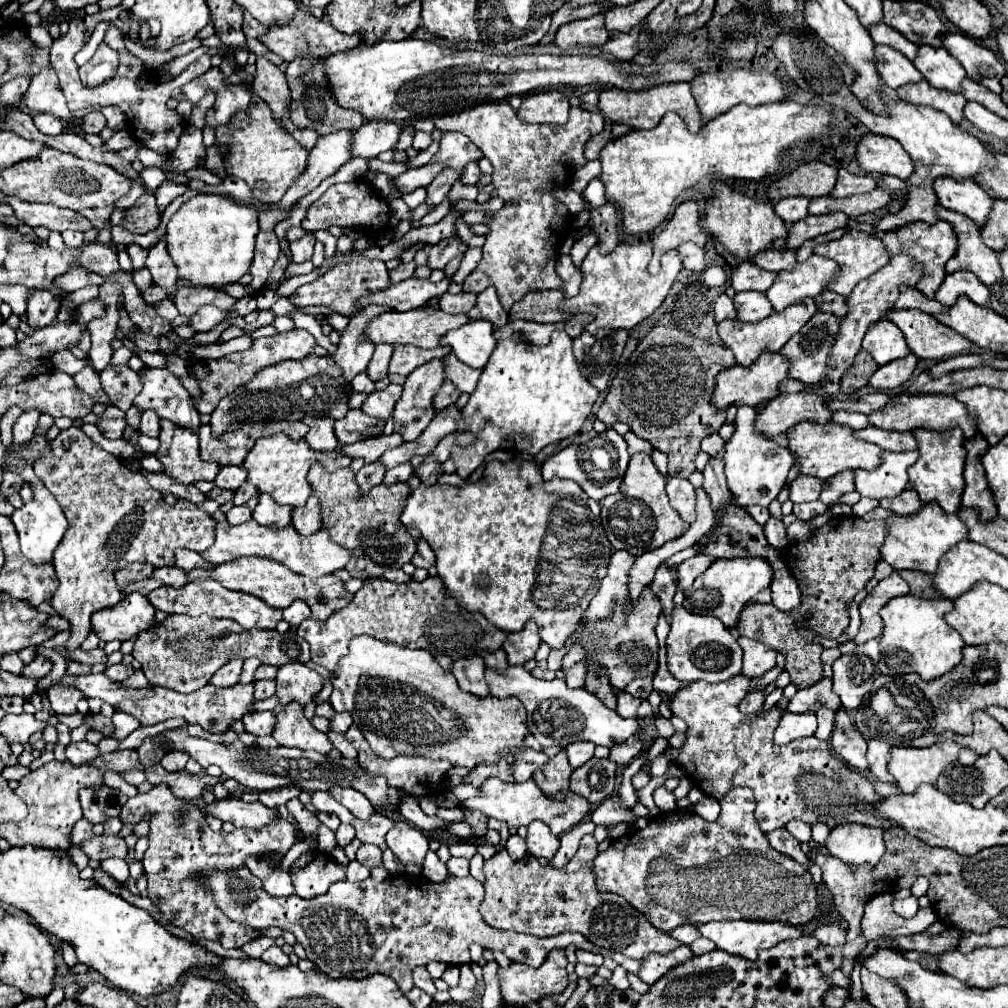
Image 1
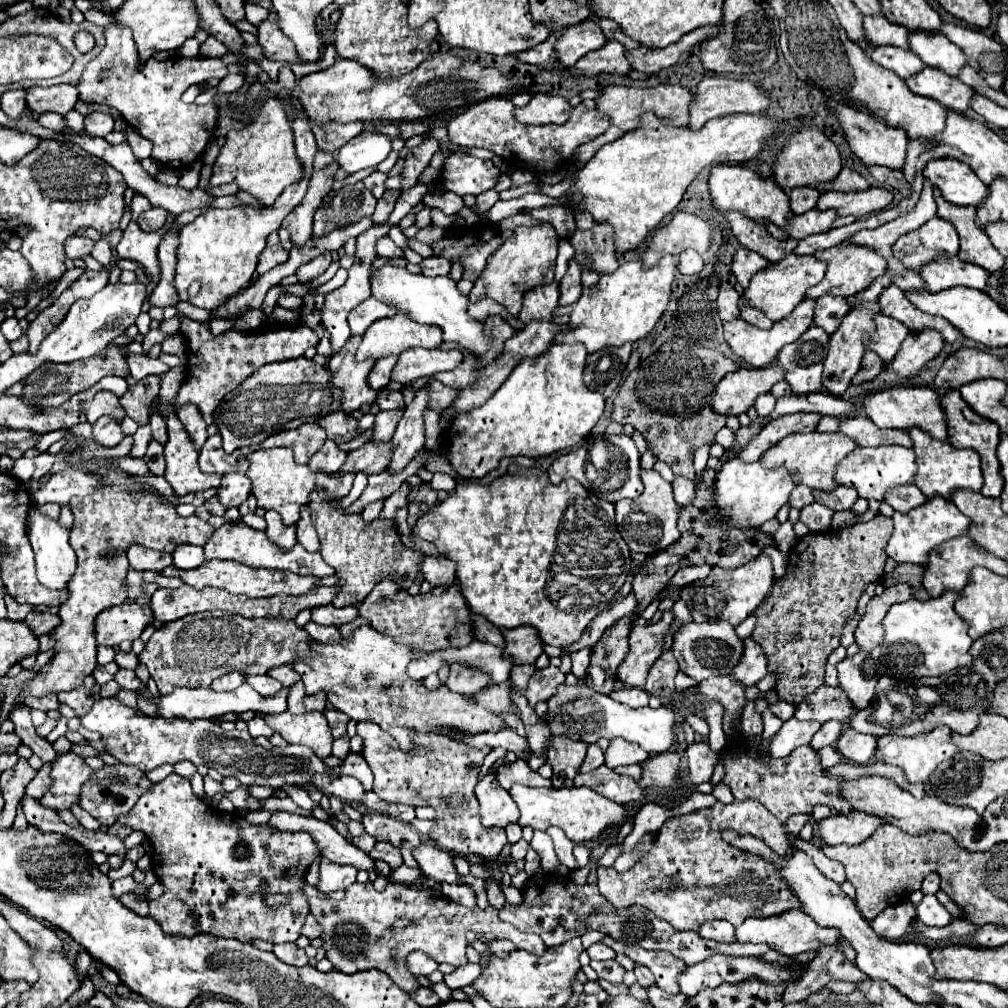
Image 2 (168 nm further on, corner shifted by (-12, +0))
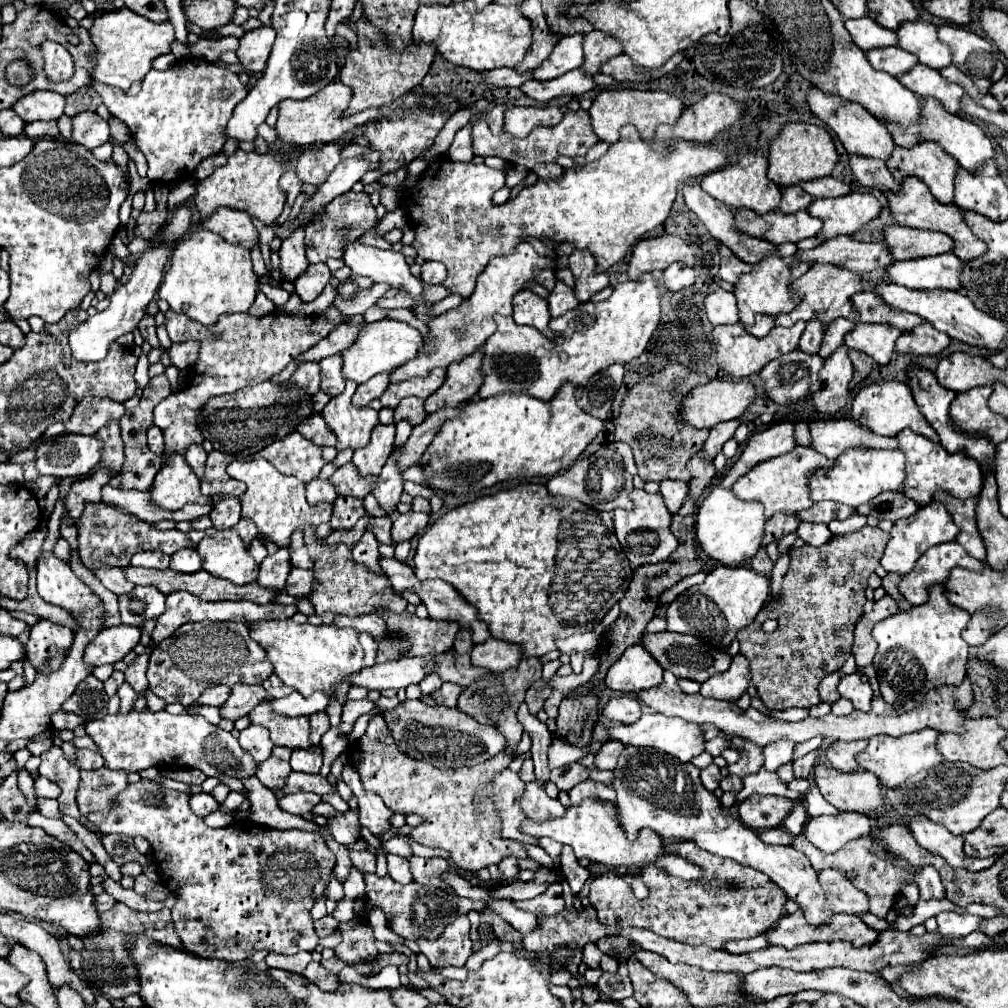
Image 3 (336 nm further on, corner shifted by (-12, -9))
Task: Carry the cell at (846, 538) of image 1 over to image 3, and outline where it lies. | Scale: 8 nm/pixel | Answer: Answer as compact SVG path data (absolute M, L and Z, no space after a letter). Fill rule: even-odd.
M864 526L858 532L834 536L826 544L814 548L804 544L802 548L790 550L790 568L782 584L782 600L772 602L760 610L756 620L738 632L740 640L740 652L750 660L750 674L752 682L758 690L760 700L770 710L788 710L788 708L810 708L820 702L818 698L818 684L822 676L828 676L830 672L836 672L842 668L846 658L850 656L850 648L854 644L854 626L860 620L864 612L864 590L868 586L868 576L876 570L880 564L880 558L884 554L884 548L890 540L890 534L882 532L880 528ZM828 560L826 568L820 568L818 562ZM766 618L776 618L780 622L778 630L772 634L762 630L762 624Z

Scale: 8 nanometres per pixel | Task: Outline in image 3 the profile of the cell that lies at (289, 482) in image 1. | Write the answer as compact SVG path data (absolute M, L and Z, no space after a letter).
M234 460L228 464L226 472L232 478L238 478L246 482L246 492L240 496L242 504L242 518L250 518L258 526L258 538L262 542L274 542L276 546L286 548L290 544L290 536L296 530L304 530L306 526L320 526L324 522L330 522L332 516L332 504L318 504L310 506L306 502L306 486L304 482L280 474L268 460L252 460L252 462L240 462Z

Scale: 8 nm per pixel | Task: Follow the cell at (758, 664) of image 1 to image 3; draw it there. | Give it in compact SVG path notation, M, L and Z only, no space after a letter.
M736 654L732 658L732 664L726 672L712 676L710 680L702 682L700 694L706 698L724 698L724 700L738 700L750 682L750 670L748 660L742 654Z

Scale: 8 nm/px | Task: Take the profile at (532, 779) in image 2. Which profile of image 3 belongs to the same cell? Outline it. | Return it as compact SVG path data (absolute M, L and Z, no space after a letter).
M536 782L526 784L526 792L524 792L520 804L522 804L526 816L532 820L550 820L550 818L564 816L564 812L566 812L566 808L558 800L552 800Z

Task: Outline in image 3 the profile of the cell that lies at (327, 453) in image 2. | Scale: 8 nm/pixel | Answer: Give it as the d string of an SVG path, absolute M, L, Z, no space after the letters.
M314 478L312 482L306 484L306 496L308 496L308 502L312 506L318 504L318 502L332 504L338 498L336 488L328 480L320 480L320 478Z

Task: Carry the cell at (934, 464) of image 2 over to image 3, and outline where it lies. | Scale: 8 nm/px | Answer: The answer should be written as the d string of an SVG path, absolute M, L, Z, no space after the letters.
M910 430L898 432L896 440L898 440L898 448L906 456L904 494L910 496L918 506L926 506L936 490L946 490L960 500L978 496L978 492L982 490L982 470L978 468L976 460L970 460L970 456L962 456L962 452L950 454L940 444L934 444L928 438L914 434Z

